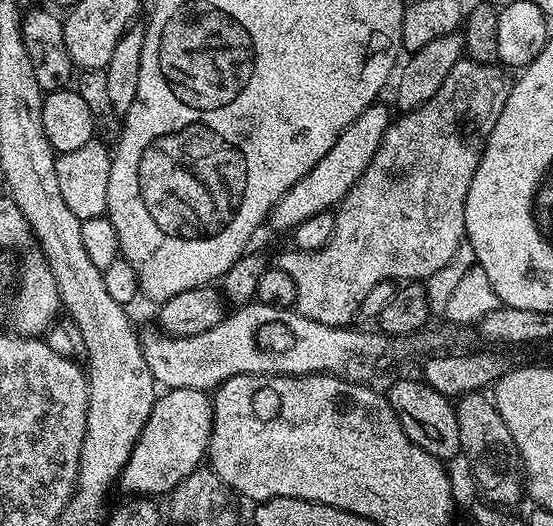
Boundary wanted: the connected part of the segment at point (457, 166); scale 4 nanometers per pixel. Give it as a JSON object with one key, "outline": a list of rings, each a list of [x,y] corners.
{"outline":[[[462,57],[454,65],[454,69],[450,69],[446,81],[442,81],[442,89],[438,89],[438,93],[434,93],[434,97],[430,101],[426,101],[421,107],[414,108],[413,111],[401,114],[388,126],[386,137],[382,137],[382,145],[378,149],[378,153],[374,153],[366,173],[362,173],[362,177],[353,185],[347,197],[335,208],[334,237],[330,237],[327,245],[317,251],[287,249],[288,251],[282,252],[277,259],[274,259],[275,266],[281,267],[286,273],[290,273],[290,277],[294,280],[296,286],[295,310],[306,317],[310,317],[310,321],[318,321],[327,327],[346,327],[353,322],[352,318],[355,320],[359,316],[362,301],[366,301],[366,293],[370,293],[370,289],[374,289],[374,285],[403,280],[405,278],[403,275],[407,271],[409,280],[428,281],[431,275],[438,274],[455,257],[460,243],[462,247],[466,239],[464,233],[466,193],[470,189],[470,181],[478,169],[478,161],[484,151],[484,143],[490,137],[498,117],[502,117],[502,109],[506,109],[506,97],[510,97],[513,82],[513,76],[503,66],[496,63],[479,63],[473,59]]]}

